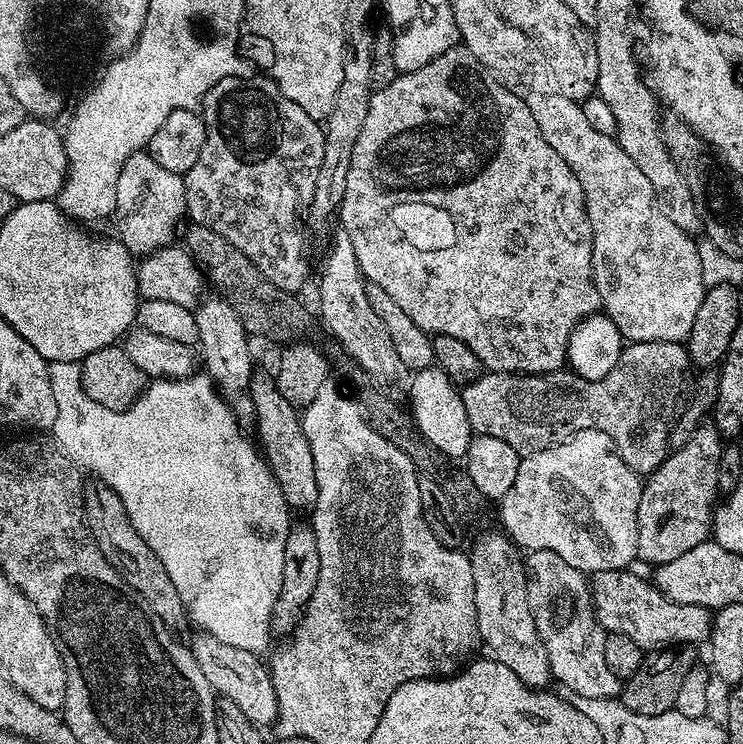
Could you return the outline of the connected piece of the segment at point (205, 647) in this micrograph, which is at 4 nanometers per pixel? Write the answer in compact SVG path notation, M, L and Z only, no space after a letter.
M196 634L190 643L192 656L198 662L198 670L206 674L212 691L217 697L234 702L246 714L250 722L257 726L275 725L278 714L278 694L274 694L274 682L269 665L264 664L259 655L250 650L238 650L238 646L226 646L218 638L207 634Z

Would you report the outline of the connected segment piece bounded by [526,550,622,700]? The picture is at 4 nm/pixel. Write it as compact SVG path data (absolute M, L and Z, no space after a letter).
M550 550L528 552L526 571L534 626L542 638L542 646L546 646L553 677L557 681L560 679L568 692L586 694L586 698L611 700L619 697L622 680L606 666L603 654L606 633L592 609L589 577Z

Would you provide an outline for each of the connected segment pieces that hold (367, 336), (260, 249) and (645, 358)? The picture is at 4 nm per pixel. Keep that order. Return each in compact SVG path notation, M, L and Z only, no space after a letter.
M343 230L337 231L337 236L332 240L332 249L329 250L328 257L325 258L324 265L320 268L320 312L318 310L318 316L322 324L322 319L324 319L324 324L332 331L333 338L353 356L349 357L354 361L357 369L364 370L365 368L374 379L381 380L380 384L384 386L396 384L406 375L402 358L398 358L398 350L390 338L390 330L386 330L382 318L378 318L378 314L374 314L374 306L370 306L368 284L358 266L354 246Z
M259 74L227 76L205 94L202 115L204 125L206 125L206 146L202 146L202 154L198 154L198 162L194 162L194 166L190 166L190 170L183 175L186 190L186 212L191 223L201 224L209 227L210 230L217 231L218 234L233 243L238 250L242 250L242 253L246 254L246 257L250 258L254 265L258 266L263 274L266 274L267 278L270 278L270 282L274 282L284 291L299 293L300 287L308 280L308 260L304 257L304 220L300 215L303 212L305 215L306 209L311 205L312 195L318 182L318 170L322 166L322 154L324 153L324 130L321 121L310 118L310 114L306 114L306 110L302 110L302 106L298 106L298 102L290 102L290 98L281 94L275 80L267 75L264 76L259 76Z
M629 343L618 358L618 366L601 380L587 380L571 370L543 372L540 376L511 372L485 371L472 384L463 385L460 393L473 433L502 438L521 454L552 448L577 436L582 430L598 430L610 434L622 462L638 474L651 474L670 451L668 432L673 431L682 400L676 396L676 380L664 380L664 368L690 368L688 349L683 343Z

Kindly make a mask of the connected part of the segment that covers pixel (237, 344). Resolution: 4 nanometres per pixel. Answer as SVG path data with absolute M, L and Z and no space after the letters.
M225 298L206 300L195 309L198 322L198 352L202 357L203 367L204 364L208 367L205 368L207 375L211 376L212 383L220 391L220 396L230 406L236 419L241 425L251 425L256 418L256 407L250 391L250 381L254 371L252 348L248 345L250 335L243 328L242 320L230 301Z

